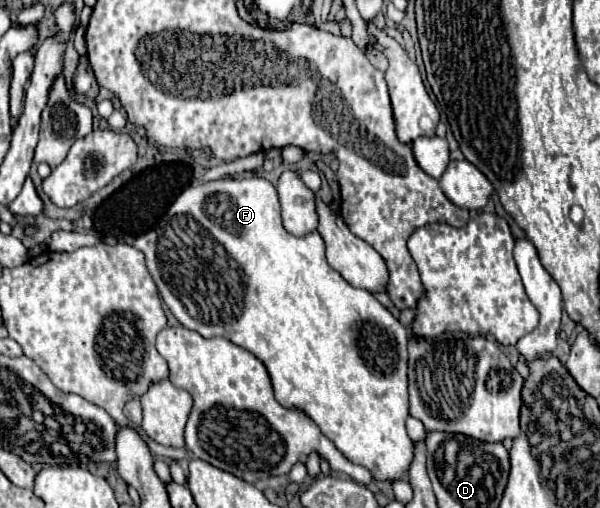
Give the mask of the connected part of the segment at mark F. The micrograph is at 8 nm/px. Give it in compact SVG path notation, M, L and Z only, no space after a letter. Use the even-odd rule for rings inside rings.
M223 177L217 181L201 183L197 187L185 189L169 207L165 213L165 229L153 229L149 233L143 233L139 237L123 237L125 243L141 249L147 259L147 267L159 287L159 295L169 307L169 311L175 315L175 319L191 329L201 333L203 337L225 337L231 343L251 351L257 359L261 359L271 375L273 391L277 401L287 409L299 409L303 411L315 425L329 437L335 447L355 465L363 465L371 469L371 475L379 481L399 481L403 479L403 473L407 475L409 465L413 461L413 441L407 435L405 419L409 417L408 396L408 331L403 327L369 291L351 287L341 273L337 273L325 257L325 243L317 231L313 231L307 237L295 237L281 225L281 211L279 211L279 197L277 189L263 177L245 177L245 179L231 179Z

